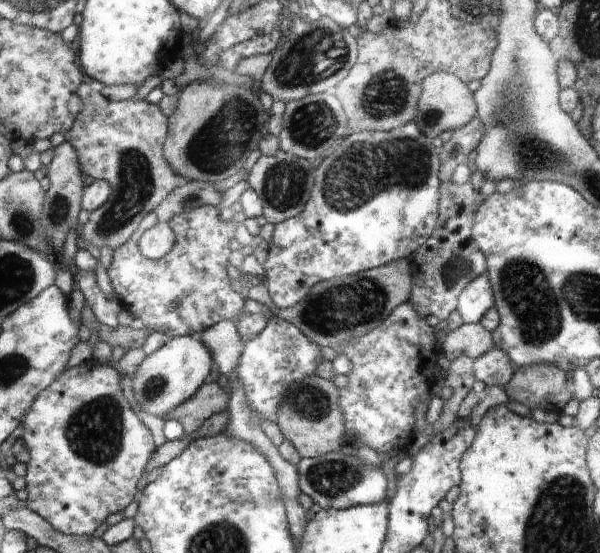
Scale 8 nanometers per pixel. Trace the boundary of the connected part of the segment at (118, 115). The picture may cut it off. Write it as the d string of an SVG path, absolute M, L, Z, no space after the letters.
M83 82L79 86L78 93L83 102L83 110L76 115L75 124L68 130L67 141L76 149L79 167L84 178L93 177L96 181L109 182L112 192L100 208L83 216L78 228L80 245L82 247L92 245L100 249L107 244L114 250L134 236L135 230L146 219L147 214L152 213L175 188L183 187L190 181L178 174L172 165L168 168L163 146L166 144L170 128L168 118L160 112L158 105L152 105L146 100L120 101L118 104L104 98L100 91L94 89L91 82Z

